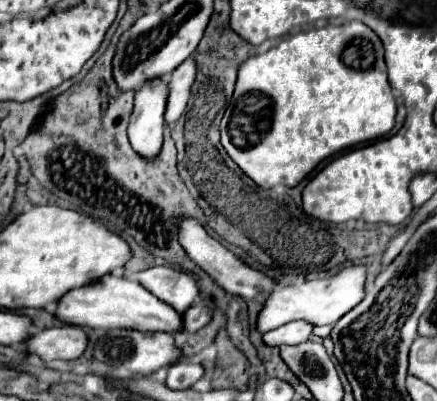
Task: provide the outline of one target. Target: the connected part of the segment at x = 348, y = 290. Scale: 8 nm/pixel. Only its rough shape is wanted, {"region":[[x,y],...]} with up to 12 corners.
{"region":[[365,266],[265,298],[257,332],[291,320],[333,326],[363,300]]}

